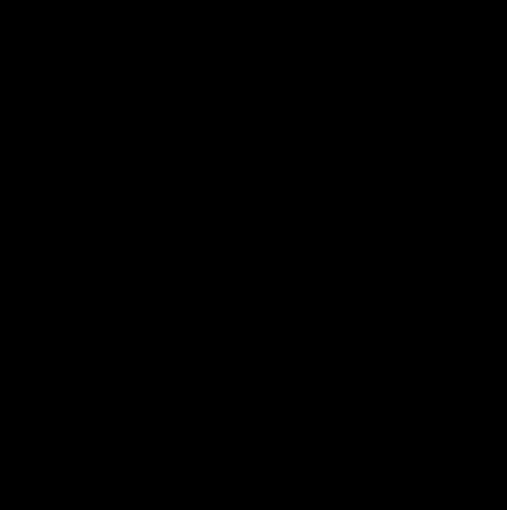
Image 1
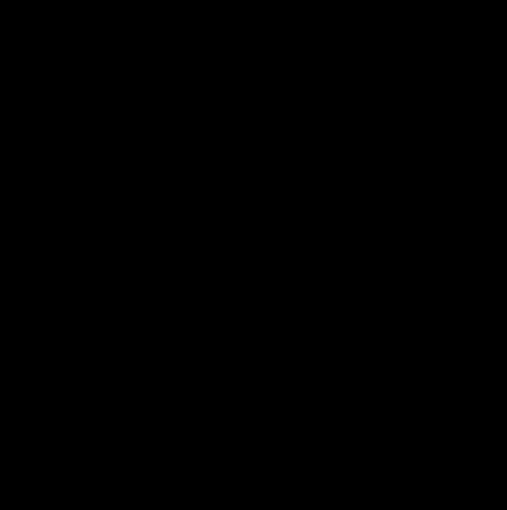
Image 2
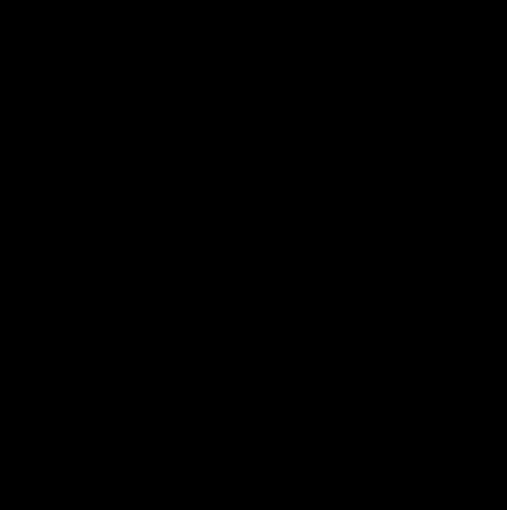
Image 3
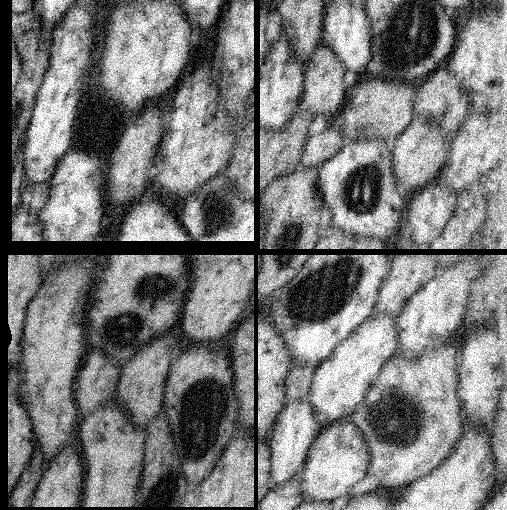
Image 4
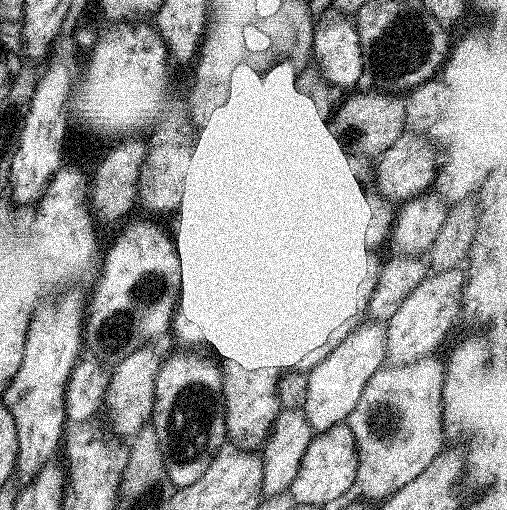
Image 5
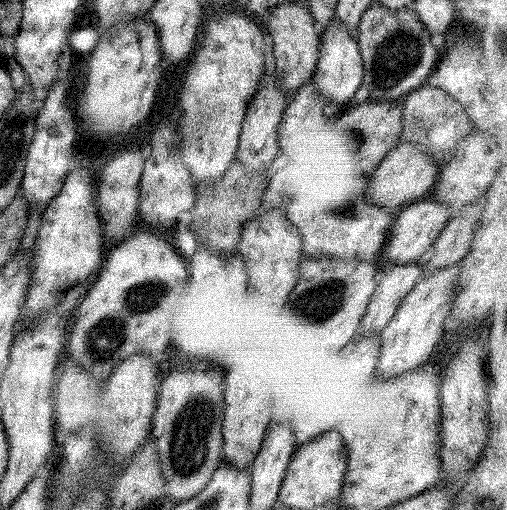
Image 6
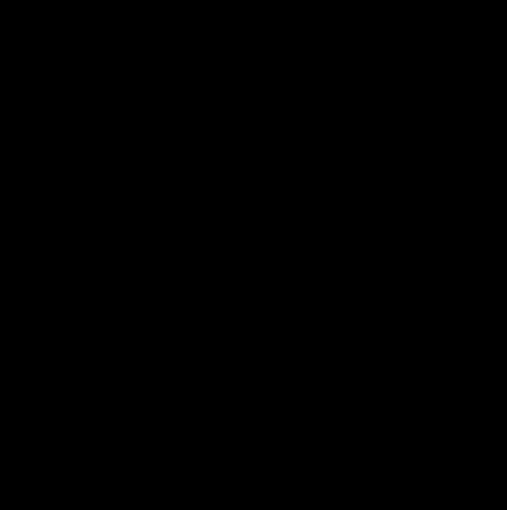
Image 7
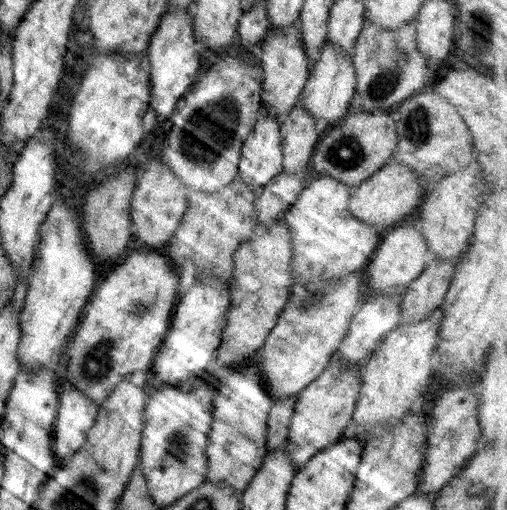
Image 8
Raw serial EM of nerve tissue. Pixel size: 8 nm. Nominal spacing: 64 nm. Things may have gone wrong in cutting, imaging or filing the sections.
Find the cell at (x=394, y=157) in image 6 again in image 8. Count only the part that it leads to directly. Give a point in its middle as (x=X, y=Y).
(x=394, y=193)

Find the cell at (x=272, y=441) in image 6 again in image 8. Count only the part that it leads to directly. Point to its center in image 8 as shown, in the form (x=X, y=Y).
(x=265, y=502)

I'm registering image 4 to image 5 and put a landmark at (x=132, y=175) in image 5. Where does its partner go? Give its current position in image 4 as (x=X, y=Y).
(x=143, y=166)

